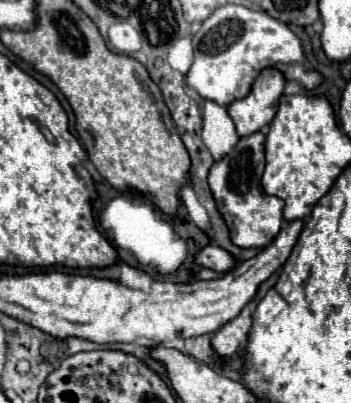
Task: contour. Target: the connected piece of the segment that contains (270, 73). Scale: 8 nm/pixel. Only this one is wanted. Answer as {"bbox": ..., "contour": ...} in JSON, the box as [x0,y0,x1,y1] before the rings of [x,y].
{"bbox":[228,70,284,138],"contour":[[[264,70],[266,78],[256,78],[252,92],[236,100],[228,106],[228,114],[234,120],[236,132],[240,138],[250,136],[254,132],[260,132],[264,126],[268,126],[278,110],[278,98],[284,90],[284,76],[278,70]]]}

